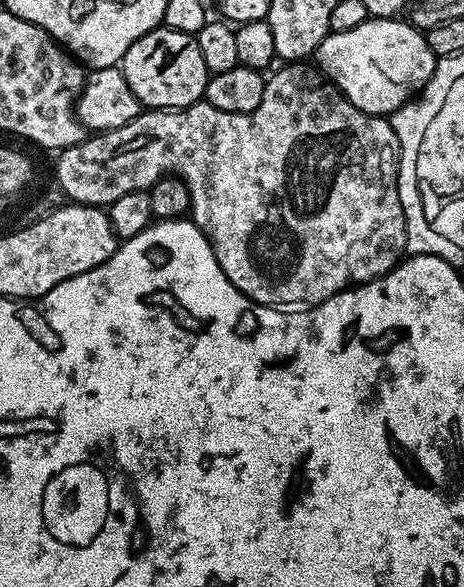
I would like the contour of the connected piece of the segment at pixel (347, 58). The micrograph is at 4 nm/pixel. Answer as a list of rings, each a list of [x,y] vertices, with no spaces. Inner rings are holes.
[[[372,16],[353,30],[330,32],[314,55],[319,69],[348,97],[350,104],[367,114],[395,114],[423,91],[436,70],[438,59],[427,37],[407,21],[396,21],[400,20]]]

